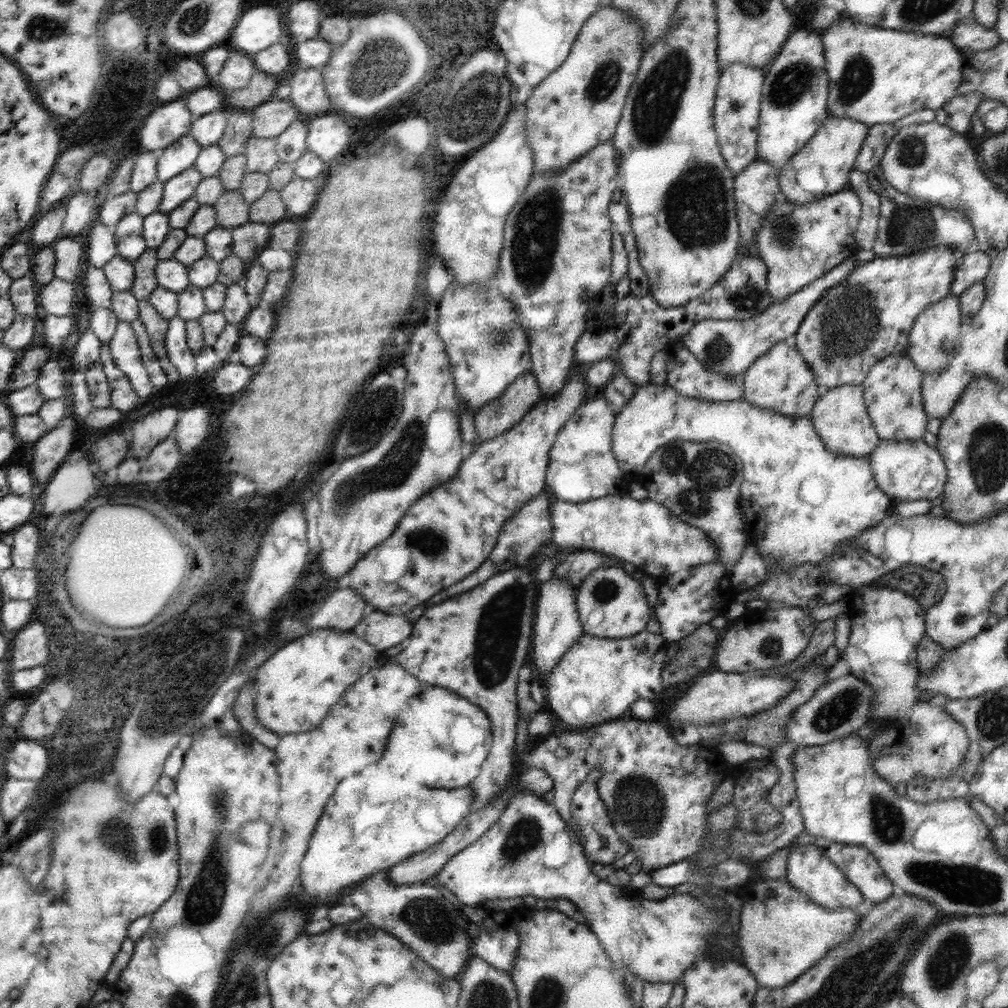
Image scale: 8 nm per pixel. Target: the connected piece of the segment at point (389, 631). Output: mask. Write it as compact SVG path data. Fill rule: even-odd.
M375 610L356 624L353 633L384 653L388 648L406 640L413 630L412 626L404 615L392 616Z

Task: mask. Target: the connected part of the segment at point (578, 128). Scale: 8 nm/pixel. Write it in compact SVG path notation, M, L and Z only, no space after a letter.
M611 4L599 8L579 30L566 61L550 73L526 100L525 129L528 145L534 153L534 174L559 170L584 156L596 145L610 140L619 124L628 92L636 81L640 62L645 53L641 46L643 24L632 12L614 8Z

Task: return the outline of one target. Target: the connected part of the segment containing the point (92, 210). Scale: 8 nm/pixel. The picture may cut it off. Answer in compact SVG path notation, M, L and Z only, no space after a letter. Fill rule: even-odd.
M80 191L68 200L65 206L66 218L62 225L62 232L70 238L82 234L84 228L95 219L97 207L94 204L95 197L92 193Z

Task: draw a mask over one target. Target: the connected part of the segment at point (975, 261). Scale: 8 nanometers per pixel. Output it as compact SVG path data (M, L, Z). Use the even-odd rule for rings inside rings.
M980 250L961 256L955 266L952 294L958 296L974 283L982 283L990 265L991 258Z

